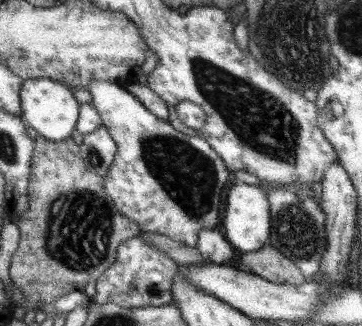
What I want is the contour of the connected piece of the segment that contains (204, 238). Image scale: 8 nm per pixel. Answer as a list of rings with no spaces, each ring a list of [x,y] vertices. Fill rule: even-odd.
[[[202,229],[198,234],[197,250],[210,263],[236,264],[239,253],[216,229]]]

